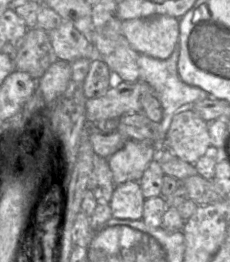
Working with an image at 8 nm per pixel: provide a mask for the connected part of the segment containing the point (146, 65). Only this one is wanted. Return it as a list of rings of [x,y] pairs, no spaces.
[[[177,43],[172,54],[164,60],[139,55],[137,64],[139,80],[147,83],[159,100],[163,119],[159,123],[167,128],[178,110],[192,109],[192,105],[209,95],[199,87],[188,85],[181,80],[177,71],[180,46]]]

